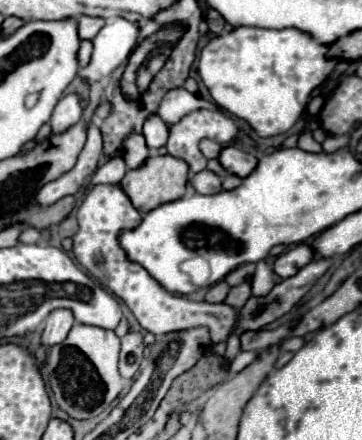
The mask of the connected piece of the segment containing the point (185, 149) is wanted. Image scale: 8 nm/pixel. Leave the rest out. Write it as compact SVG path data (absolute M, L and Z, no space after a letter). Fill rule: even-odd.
M198 109L170 127L168 153L184 159L190 165L190 173L196 175L196 171L204 171L208 163L208 159L200 153L200 141L214 139L224 145L230 143L236 135L238 127L232 117L210 109Z

